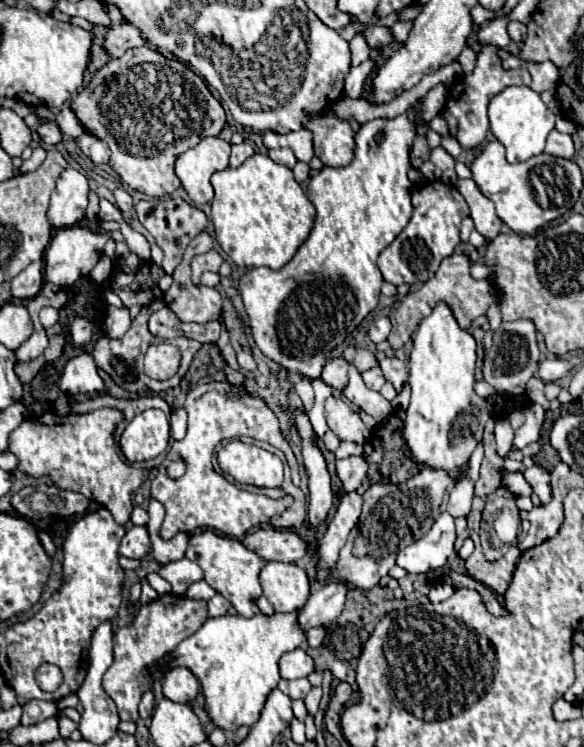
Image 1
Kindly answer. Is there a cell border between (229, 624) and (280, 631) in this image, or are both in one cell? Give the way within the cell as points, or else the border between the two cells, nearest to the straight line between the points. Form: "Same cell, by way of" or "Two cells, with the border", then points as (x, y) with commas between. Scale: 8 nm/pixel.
Same cell, by way of (255, 636)

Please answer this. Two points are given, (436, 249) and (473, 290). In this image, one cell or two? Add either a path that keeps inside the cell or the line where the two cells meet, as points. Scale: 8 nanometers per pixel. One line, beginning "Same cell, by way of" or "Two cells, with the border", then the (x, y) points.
Two cells, with the border (418, 286), (432, 279), (440, 268), (442, 261), (451, 257), (458, 250)

